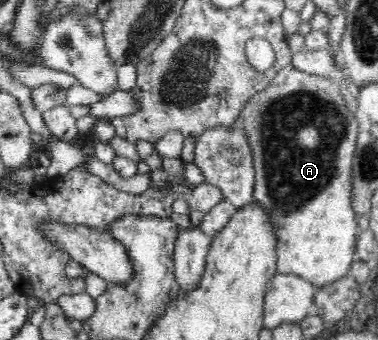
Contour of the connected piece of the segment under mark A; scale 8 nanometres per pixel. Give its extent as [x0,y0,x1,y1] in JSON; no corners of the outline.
[240,65,359,287]

